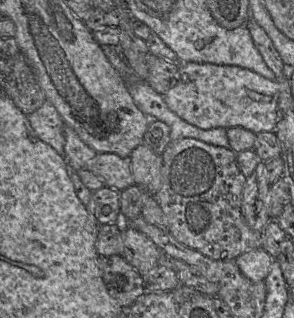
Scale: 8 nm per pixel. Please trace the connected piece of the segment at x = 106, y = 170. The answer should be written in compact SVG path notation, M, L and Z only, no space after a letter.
M97 153L85 168L101 178L104 185L119 192L134 184L130 156L122 158L115 153Z

